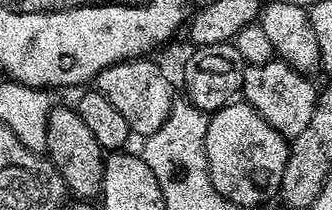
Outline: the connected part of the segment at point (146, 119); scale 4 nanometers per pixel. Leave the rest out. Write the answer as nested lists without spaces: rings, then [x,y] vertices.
[[[140,57],[127,59],[124,63],[114,63],[99,72],[93,80],[94,90],[101,92],[105,101],[109,101],[109,105],[113,105],[113,109],[125,117],[125,122],[135,137],[157,133],[157,129],[165,125],[165,117],[169,117],[177,101],[176,84],[175,87],[171,84],[170,77],[153,60],[151,57]]]

